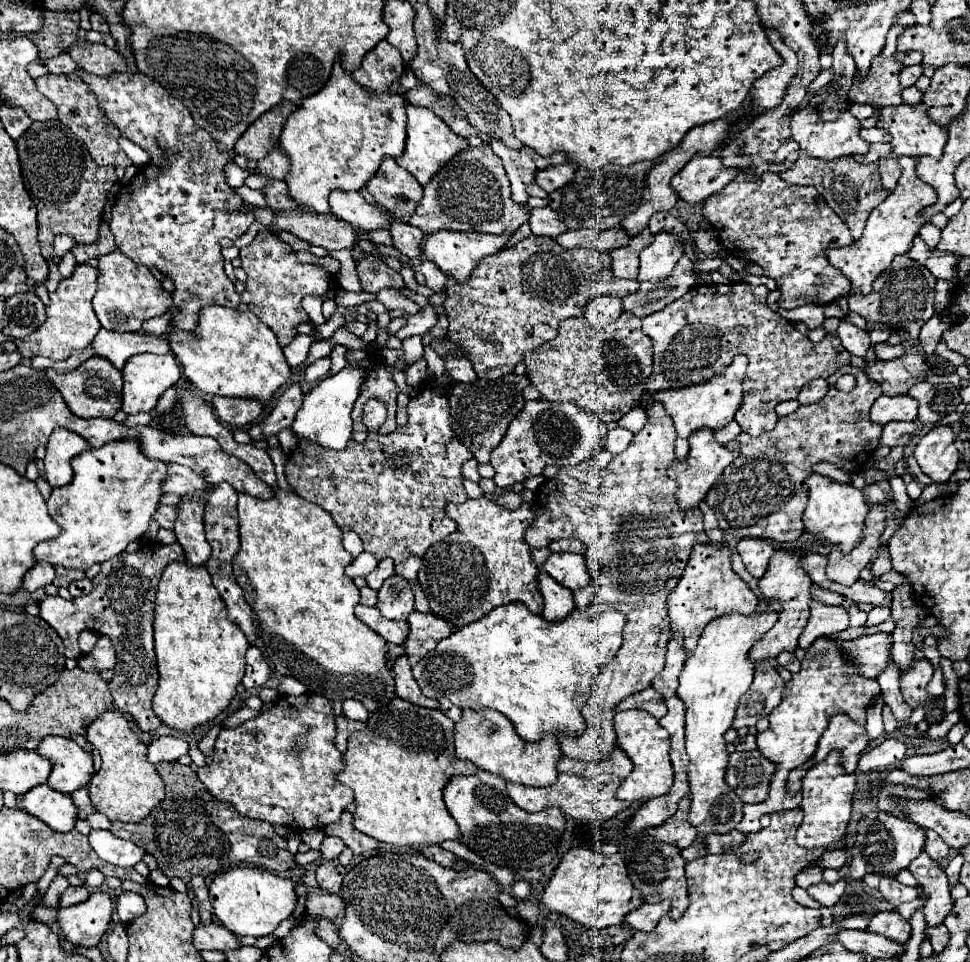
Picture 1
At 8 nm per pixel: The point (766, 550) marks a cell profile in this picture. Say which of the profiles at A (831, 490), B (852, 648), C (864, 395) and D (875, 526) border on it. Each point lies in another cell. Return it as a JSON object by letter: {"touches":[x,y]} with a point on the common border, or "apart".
{"A":"apart","B":"apart","C":{"touches":[758,538]},"D":"apart"}

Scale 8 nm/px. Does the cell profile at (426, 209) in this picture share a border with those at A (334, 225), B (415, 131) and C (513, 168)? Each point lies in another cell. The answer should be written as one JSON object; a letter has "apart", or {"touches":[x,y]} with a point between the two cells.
{"A":"apart","B":{"touches":[444,164]},"C":{"touches":[506,176]}}

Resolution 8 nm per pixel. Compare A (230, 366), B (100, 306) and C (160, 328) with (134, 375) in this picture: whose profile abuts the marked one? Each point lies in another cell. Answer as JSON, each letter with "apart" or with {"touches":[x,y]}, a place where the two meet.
{"A":{"touches":[177,360]},"B":"apart","C":"apart"}

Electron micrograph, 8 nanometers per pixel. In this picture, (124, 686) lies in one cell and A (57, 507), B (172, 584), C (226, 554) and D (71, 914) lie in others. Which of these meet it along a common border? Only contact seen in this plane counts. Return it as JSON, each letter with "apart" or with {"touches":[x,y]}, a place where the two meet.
{"A":{"touches":[113,556]},"B":{"touches":[154,647]},"C":"apart","D":"apart"}

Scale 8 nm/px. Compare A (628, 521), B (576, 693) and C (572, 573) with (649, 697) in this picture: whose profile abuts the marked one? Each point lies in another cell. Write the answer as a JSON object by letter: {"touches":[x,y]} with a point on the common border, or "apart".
{"A":{"touches":[628,696]},"B":"apart","C":"apart"}

